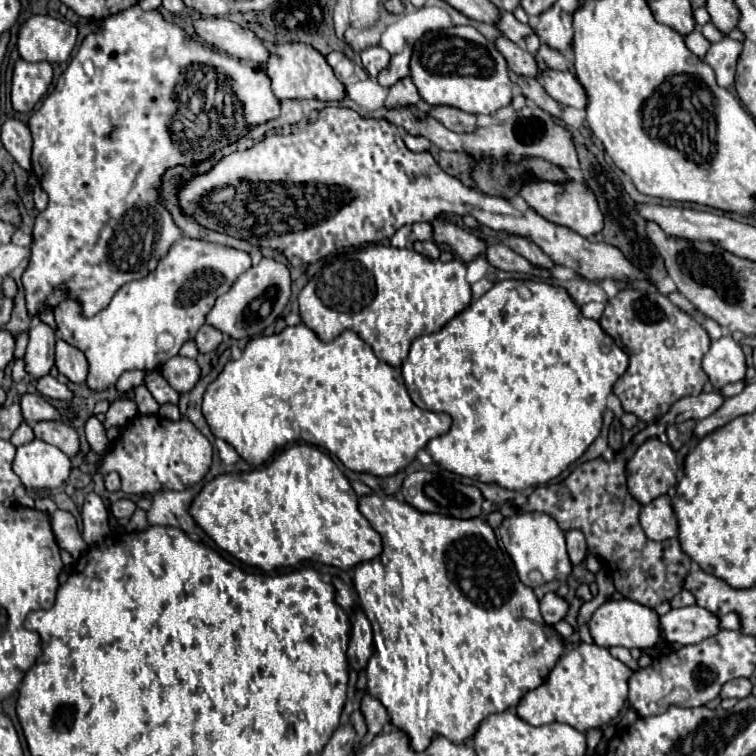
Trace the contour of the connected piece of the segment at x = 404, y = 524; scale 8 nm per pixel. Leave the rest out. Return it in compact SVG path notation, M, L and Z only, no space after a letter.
M377 494L361 496L359 512L369 520L369 524L381 534L381 540L383 540L381 556L367 560L367 562L359 562L353 568L353 584L355 584L357 596L359 596L359 606L371 622L373 642L375 642L375 652L367 664L369 694L373 698L377 698L387 708L393 726L407 732L411 746L417 752L425 750L427 744L431 742L431 736L437 736L437 734L445 736L447 740L451 740L455 744L463 744L469 736L475 734L475 730L483 718L487 718L489 714L495 714L495 712L503 712L509 706L517 706L519 698L525 692L537 688L543 682L543 678L547 676L547 672L559 660L565 644L557 634L553 634L553 628L549 630L549 626L543 622L541 612L539 612L539 600L537 600L535 592L519 580L509 554L499 548L495 532L487 524L485 518L477 516L477 518L461 520L461 518L443 516L443 514L427 514L427 512L415 510L407 502L399 502L393 496L377 496Z

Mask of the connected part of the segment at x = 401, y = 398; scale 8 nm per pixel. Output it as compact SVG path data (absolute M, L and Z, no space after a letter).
M297 324L297 326L289 326L285 328L281 334L271 334L271 336L257 336L257 338L251 338L247 342L247 346L243 348L243 354L239 360L229 360L225 364L225 368L221 370L221 374L207 386L205 394L203 394L203 416L213 432L215 438L223 438L225 442L229 442L237 454L247 462L247 464L253 464L253 466L259 466L263 462L267 462L275 450L283 448L285 444L289 442L307 442L307 444L313 444L313 446L319 446L331 454L335 454L343 466L347 466L349 470L355 470L355 472L369 472L369 474L375 474L375 476L391 476L399 470L403 470L413 458L415 458L415 452L425 448L427 440L435 438L435 436L441 436L445 434L449 428L451 428L451 416L449 414L439 414L439 412L431 412L431 410L421 410L411 402L409 394L407 394L407 388L405 388L405 382L401 378L401 368L389 366L385 362L381 362L371 346L367 342L363 342L353 330L345 330L341 336L337 336L335 340L331 342L323 342L309 326L305 324Z

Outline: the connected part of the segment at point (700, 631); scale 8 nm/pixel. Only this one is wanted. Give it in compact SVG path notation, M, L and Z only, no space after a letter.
M697 604L685 608L671 608L665 616L659 618L661 638L669 644L697 644L707 636L715 636L719 632L719 618L711 616L705 608Z

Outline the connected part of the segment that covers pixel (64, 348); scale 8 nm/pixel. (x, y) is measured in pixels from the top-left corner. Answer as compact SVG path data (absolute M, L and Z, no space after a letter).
M57 340L57 354L55 354L55 366L63 376L67 376L75 384L83 384L89 374L87 358L81 350L69 346L63 340Z

